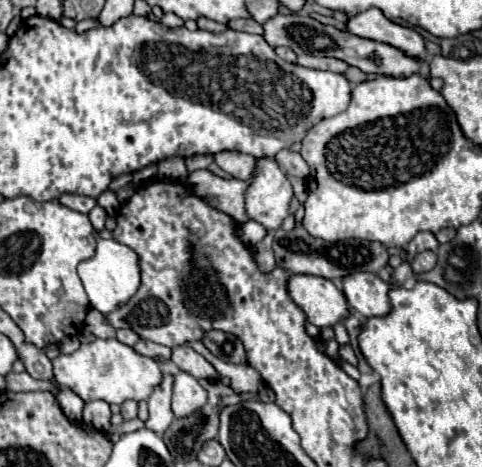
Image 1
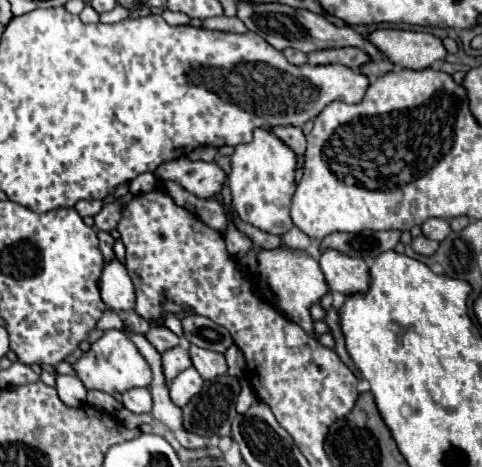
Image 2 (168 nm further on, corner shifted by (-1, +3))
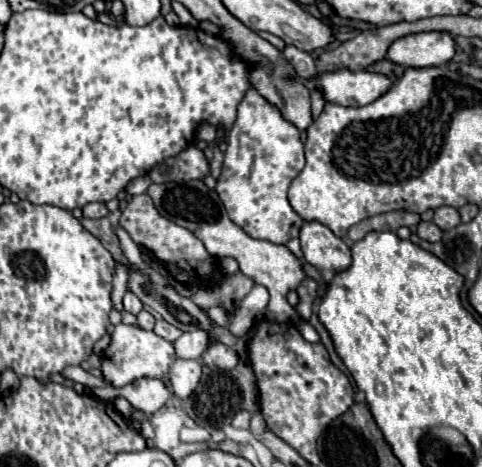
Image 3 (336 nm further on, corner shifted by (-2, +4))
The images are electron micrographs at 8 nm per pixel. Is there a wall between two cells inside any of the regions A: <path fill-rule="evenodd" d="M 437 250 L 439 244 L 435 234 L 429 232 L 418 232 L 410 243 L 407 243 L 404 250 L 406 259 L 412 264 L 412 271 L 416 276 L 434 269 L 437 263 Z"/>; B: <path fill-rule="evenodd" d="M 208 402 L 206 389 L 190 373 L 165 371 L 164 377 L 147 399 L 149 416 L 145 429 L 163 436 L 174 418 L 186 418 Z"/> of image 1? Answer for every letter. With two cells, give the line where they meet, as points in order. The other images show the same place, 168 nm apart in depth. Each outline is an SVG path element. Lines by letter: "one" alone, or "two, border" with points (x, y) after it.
A: two, border (436, 252), (431, 249), (423, 250), (411, 261), (412, 263)
B: two, border (173, 373), (170, 405), (175, 417)

